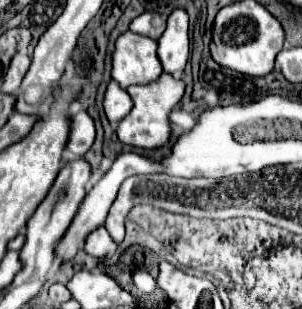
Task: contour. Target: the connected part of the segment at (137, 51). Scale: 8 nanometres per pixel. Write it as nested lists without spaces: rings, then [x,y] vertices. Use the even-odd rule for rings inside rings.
[[[130,30],[120,34],[112,54],[112,80],[118,82],[120,88],[154,82],[162,74],[156,46],[152,38],[144,38]]]

